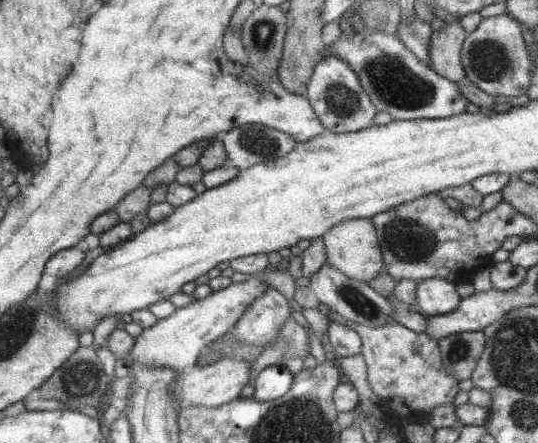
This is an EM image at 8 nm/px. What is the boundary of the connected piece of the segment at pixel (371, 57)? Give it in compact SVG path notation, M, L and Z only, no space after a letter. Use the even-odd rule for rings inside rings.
M364 27L351 39L339 34L328 48L326 55L335 56L351 67L359 79L359 87L370 98L376 112L387 112L395 120L413 120L447 118L465 111L467 100L457 90L456 84L427 68L396 36Z

